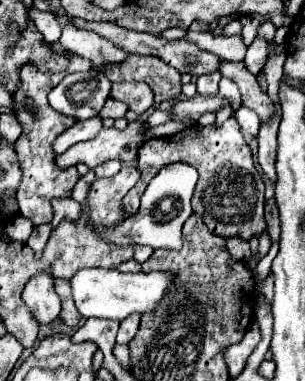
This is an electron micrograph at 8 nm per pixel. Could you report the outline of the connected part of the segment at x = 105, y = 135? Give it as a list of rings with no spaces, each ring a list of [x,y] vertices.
[[[140,119],[128,123],[122,131],[118,131],[116,127],[104,127],[94,139],[76,143],[66,153],[58,155],[58,165],[68,167],[82,161],[90,169],[94,169],[108,159],[118,159],[124,165],[130,165],[138,159],[140,147],[148,141],[148,129],[148,123]]]

